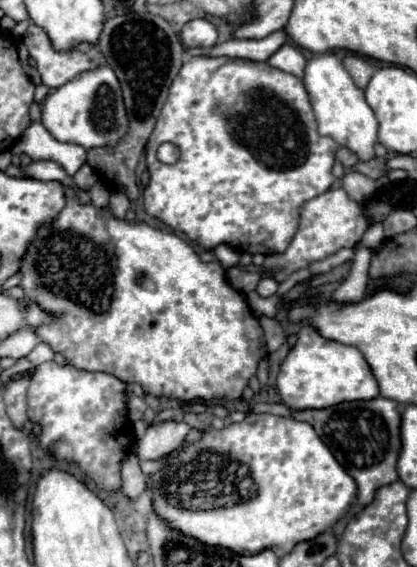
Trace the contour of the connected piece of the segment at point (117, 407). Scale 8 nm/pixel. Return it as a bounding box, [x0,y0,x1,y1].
[28,361,136,493]

